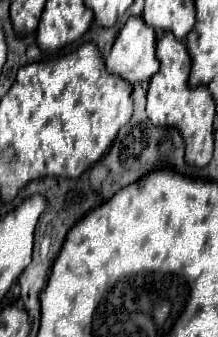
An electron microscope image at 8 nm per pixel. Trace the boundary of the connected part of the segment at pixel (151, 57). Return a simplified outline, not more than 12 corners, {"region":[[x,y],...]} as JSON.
{"region":[[131,16],[105,58],[131,84],[159,70],[155,30]]}

